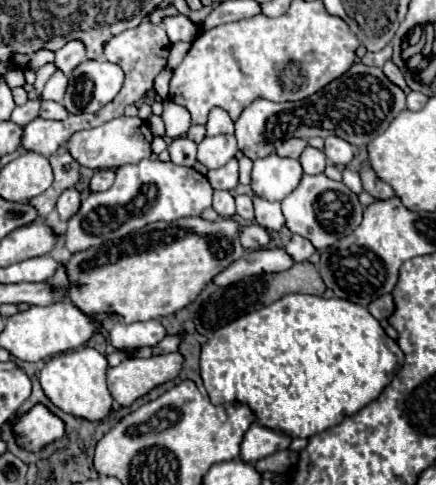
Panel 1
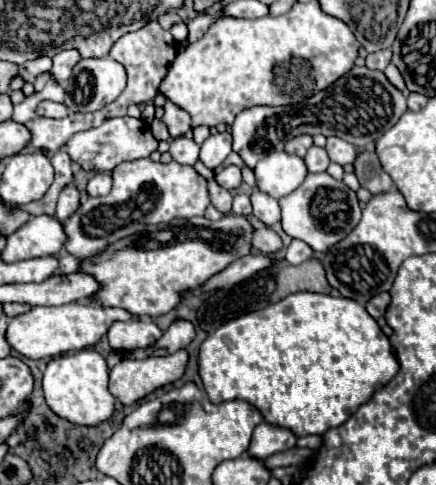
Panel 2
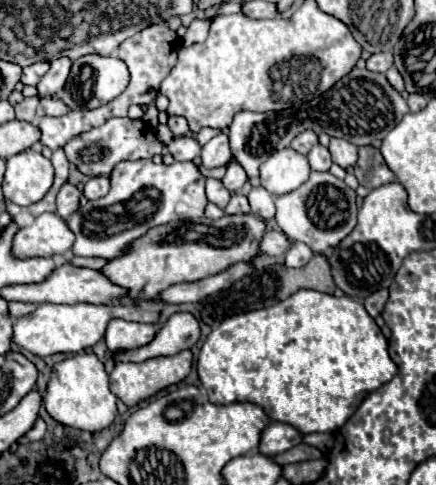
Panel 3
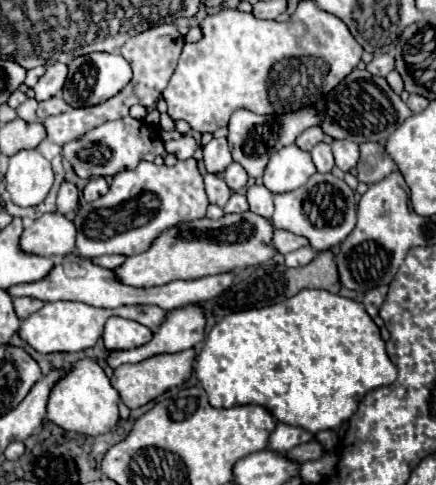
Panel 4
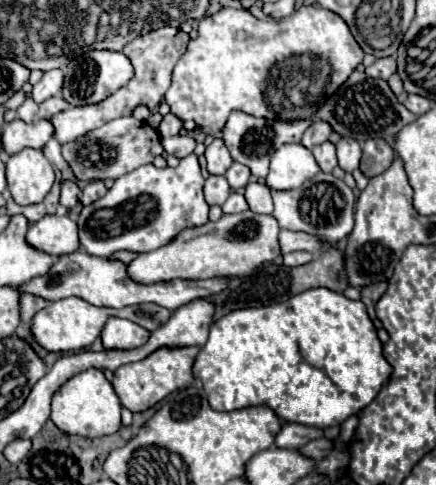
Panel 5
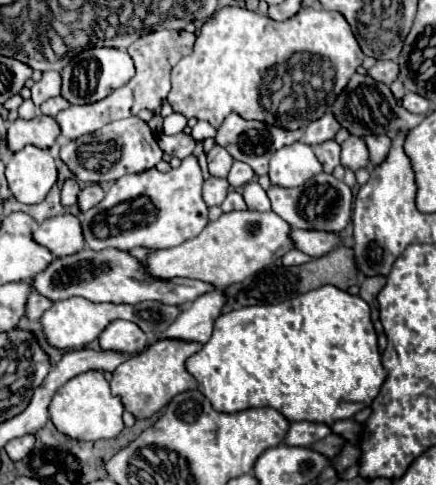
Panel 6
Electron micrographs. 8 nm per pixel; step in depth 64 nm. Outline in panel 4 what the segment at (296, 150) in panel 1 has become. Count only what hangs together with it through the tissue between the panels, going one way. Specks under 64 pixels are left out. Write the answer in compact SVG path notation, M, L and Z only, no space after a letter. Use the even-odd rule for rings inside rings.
M312 126L312 128L304 130L304 132L296 138L294 144L296 144L300 150L310 152L318 142L322 142L322 138L324 138L324 132L322 132L318 126Z

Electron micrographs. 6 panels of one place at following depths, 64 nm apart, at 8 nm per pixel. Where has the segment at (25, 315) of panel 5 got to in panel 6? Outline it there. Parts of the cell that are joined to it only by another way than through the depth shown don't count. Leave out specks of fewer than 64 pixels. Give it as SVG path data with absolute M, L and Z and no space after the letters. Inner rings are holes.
M32 292L28 296L28 304L26 304L26 318L28 320L38 320L42 316L44 310L48 310L52 306L52 302L46 296L40 296L38 292Z

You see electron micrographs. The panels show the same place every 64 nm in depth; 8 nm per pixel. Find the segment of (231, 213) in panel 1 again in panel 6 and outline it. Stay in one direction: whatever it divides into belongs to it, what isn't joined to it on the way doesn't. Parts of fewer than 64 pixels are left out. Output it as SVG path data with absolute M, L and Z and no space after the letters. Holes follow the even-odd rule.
M210 176L204 182L204 202L208 206L220 206L224 202L224 196L228 194L228 190L230 190L230 184L226 178Z

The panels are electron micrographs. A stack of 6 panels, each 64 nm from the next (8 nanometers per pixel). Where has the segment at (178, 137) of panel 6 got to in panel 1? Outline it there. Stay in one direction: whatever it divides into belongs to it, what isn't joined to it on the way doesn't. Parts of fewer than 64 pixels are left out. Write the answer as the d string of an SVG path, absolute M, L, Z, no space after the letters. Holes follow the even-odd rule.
M186 136L176 138L168 146L168 152L170 152L170 160L178 166L194 166L196 162L196 144Z

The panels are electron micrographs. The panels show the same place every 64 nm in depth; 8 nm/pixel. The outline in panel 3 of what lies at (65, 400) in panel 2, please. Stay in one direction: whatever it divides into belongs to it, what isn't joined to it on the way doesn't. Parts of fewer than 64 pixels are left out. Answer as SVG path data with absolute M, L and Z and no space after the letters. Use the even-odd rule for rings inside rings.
M74 354L62 362L56 362L50 372L50 380L44 394L44 406L52 418L70 428L98 432L112 424L116 418L116 396L108 388L108 374L96 354Z

